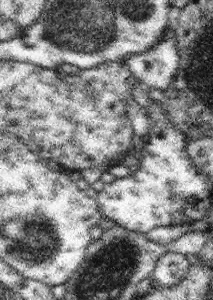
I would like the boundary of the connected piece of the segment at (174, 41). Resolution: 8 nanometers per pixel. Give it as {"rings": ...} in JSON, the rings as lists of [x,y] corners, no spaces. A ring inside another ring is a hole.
{"rings":[[[170,30],[164,40],[150,48],[148,52],[136,54],[128,60],[132,72],[140,78],[147,90],[150,88],[172,88],[180,70],[180,40],[174,30]]]}

